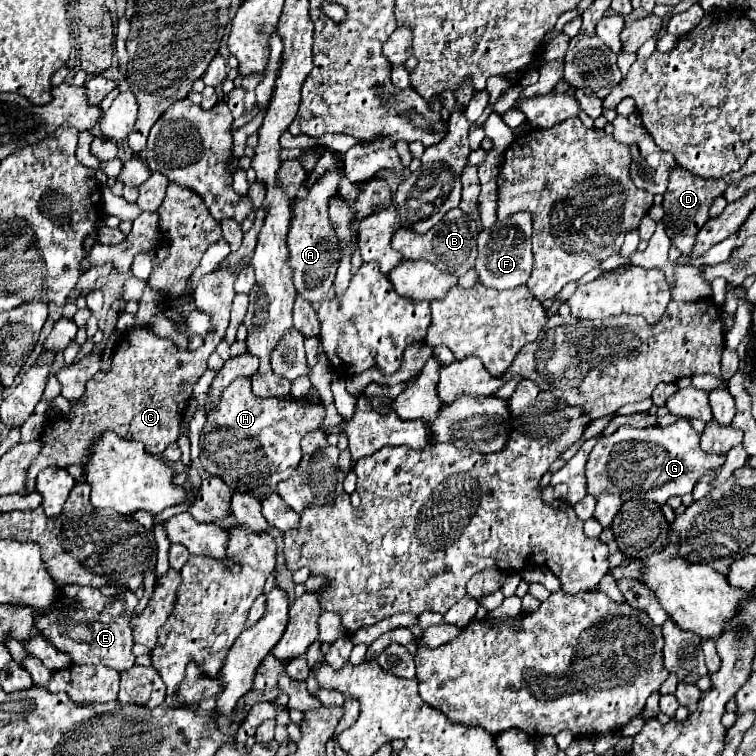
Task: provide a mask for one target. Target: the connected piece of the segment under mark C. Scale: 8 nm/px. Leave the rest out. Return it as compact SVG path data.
M244 256L240 264L208 272L200 278L194 296L196 296L196 308L210 314L214 332L204 338L204 346L200 350L188 350L180 352L172 340L156 338L150 330L128 330L120 336L116 354L112 360L112 370L108 374L96 374L92 380L86 382L88 402L80 400L72 404L72 414L58 416L46 420L44 434L40 440L44 440L44 448L40 450L40 456L32 462L32 468L28 470L26 480L26 492L34 490L36 474L42 468L48 466L74 466L74 464L86 464L92 442L100 438L102 432L110 430L120 438L134 438L146 444L148 452L160 454L168 444L176 442L180 434L180 422L182 414L186 410L186 402L192 396L192 390L198 382L198 378L206 370L206 360L214 352L216 344L224 338L228 318L230 318L230 304L234 298L234 282L238 278L238 272L248 266L252 256Z

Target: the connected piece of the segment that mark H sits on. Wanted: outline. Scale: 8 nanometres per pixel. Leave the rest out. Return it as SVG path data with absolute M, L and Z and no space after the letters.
M236 378L224 390L220 410L210 416L200 434L200 462L232 490L262 500L276 492L276 486L288 480L298 468L298 442L306 432L318 428L322 418L322 404L314 404L306 398L256 398L250 388L250 378Z

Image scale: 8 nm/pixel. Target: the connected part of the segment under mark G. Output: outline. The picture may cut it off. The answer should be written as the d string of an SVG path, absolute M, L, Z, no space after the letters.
M678 420L670 426L648 426L648 428L634 428L634 426L620 426L610 436L600 436L596 446L592 448L588 462L586 462L586 494L600 498L604 492L620 494L622 502L654 502L654 504L666 504L672 496L684 496L690 494L698 478L708 470L720 470L724 464L724 456L708 456L698 446L700 434L694 432L688 420Z

